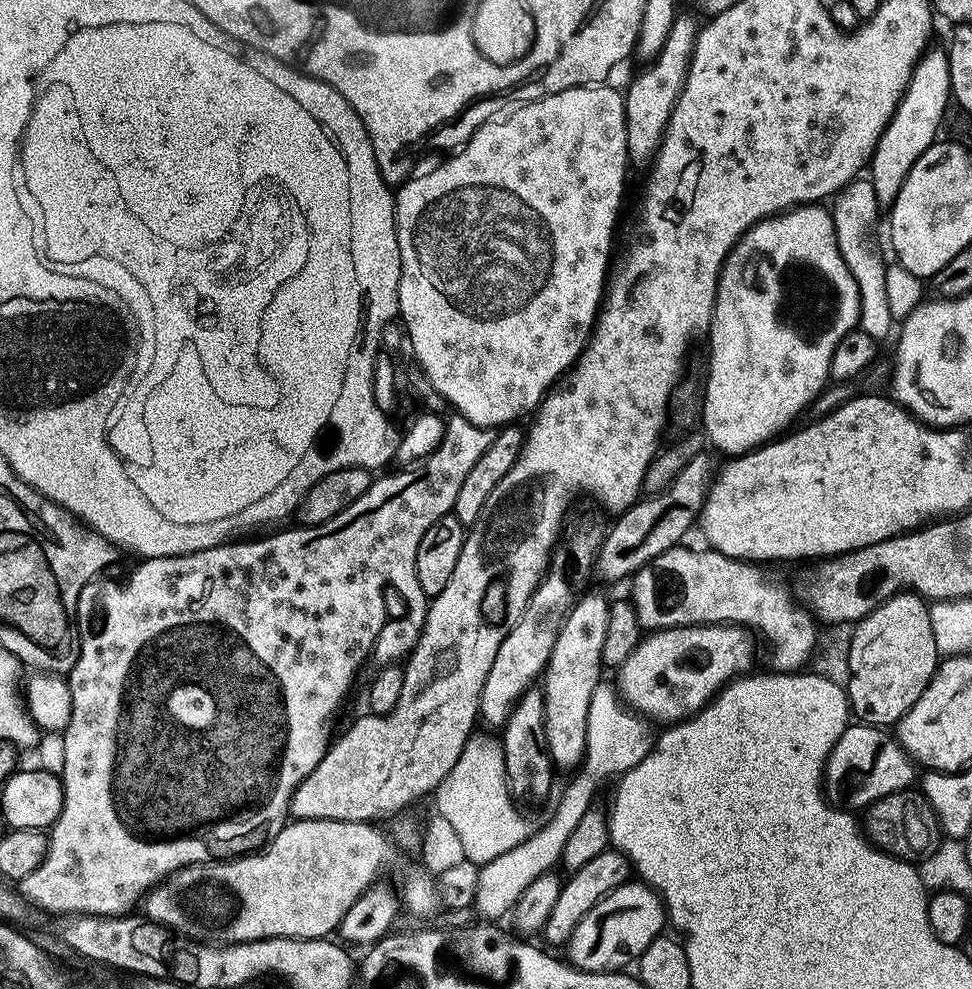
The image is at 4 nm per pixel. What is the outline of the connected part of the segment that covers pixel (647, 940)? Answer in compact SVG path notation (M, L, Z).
M643 882L624 883L612 892L606 893L592 909L582 915L566 945L567 961L572 967L579 968L581 972L614 972L627 969L629 967L627 964L631 960L632 963L639 961L651 943L662 936L665 931L664 924L666 928L666 913L660 895Z

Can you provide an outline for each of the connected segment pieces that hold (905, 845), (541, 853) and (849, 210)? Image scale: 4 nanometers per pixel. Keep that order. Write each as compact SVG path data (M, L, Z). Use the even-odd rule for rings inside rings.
M915 787L903 788L901 792L886 794L886 798L878 798L873 804L868 805L863 816L862 828L869 841L881 852L889 852L891 856L896 856L900 860L924 861L934 854L941 844L940 820L934 814L924 793Z
M602 680L595 687L594 694L590 698L589 713L587 714L586 726L586 752L579 768L573 773L573 780L564 788L564 801L556 808L556 813L541 826L531 833L530 836L518 846L514 846L512 850L506 851L501 857L494 858L489 864L483 865L479 869L477 894L474 903L475 910L481 912L483 919L488 922L496 922L504 916L508 911L515 909L519 902L519 898L523 891L536 878L544 873L551 873L553 869L561 863L563 847L566 846L566 840L570 838L570 834L574 831L574 826L582 820L582 816L586 814L592 805L595 803L596 792L604 780L621 776L628 772L638 764L649 752L652 745L652 733L650 734L647 726L647 721L640 717L637 713L632 712L623 700L620 698L619 691L616 686L609 681Z
M857 178L847 185L843 191L836 194L831 207L832 220L835 222L836 241L839 252L846 262L847 268L858 282L860 296L860 323L859 329L865 331L875 340L886 337L894 321L888 308L888 295L886 294L886 262L872 248L868 234L870 228L880 211L877 194L871 179Z

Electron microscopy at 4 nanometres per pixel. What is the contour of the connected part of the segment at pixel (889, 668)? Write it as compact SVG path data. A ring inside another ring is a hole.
M911 590L897 592L859 621L850 635L846 691L851 711L865 724L894 726L922 698L938 667L929 601Z

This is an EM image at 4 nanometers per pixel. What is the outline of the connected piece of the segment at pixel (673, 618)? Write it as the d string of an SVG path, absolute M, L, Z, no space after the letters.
M677 546L654 558L649 567L631 577L630 601L641 629L688 628L692 624L738 624L755 630L772 643L771 667L778 672L803 669L817 651L816 627L809 609L794 599L793 593L764 577L759 563L735 560L715 550L695 552Z

